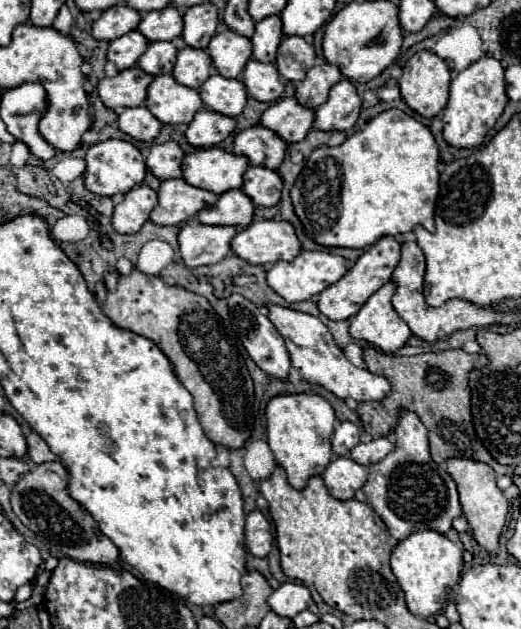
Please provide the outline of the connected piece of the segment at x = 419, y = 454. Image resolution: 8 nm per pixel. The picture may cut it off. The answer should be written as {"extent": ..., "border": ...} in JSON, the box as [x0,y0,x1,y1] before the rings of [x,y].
{"extent":[363,412,461,540],"border":[[[401,412],[395,428],[395,450],[381,462],[369,466],[369,480],[363,486],[367,502],[385,522],[395,540],[403,540],[417,530],[435,530],[445,534],[453,518],[461,516],[461,504],[453,478],[445,466],[433,462],[429,454],[427,428],[413,412]]]}

